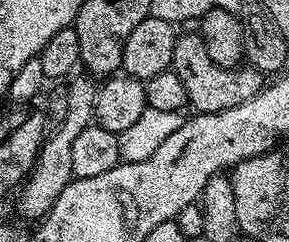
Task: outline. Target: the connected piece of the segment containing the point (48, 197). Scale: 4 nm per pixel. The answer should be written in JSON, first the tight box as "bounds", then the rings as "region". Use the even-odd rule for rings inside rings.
{"bounds":[17,73,98,221],"region":[[[77,73],[68,80],[69,92],[67,93],[67,113],[65,120],[56,128],[57,131],[48,136],[41,152],[37,154],[37,161],[29,172],[23,186],[20,188],[17,199],[17,211],[25,219],[40,221],[49,214],[50,209],[55,205],[59,193],[74,178],[71,163],[71,147],[77,134],[94,122],[93,103],[97,99],[98,84],[88,74]]]}

